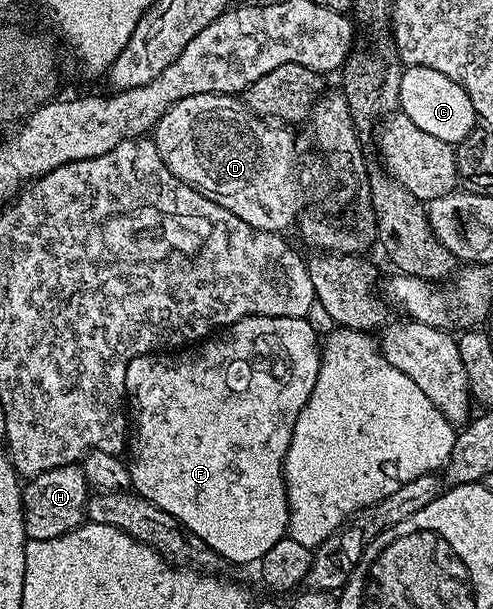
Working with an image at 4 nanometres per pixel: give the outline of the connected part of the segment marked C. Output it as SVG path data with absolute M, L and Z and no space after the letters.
M409 67L401 77L401 93L399 94L399 111L417 129L430 133L433 137L441 137L441 141L458 145L471 131L476 130L477 116L473 109L473 101L469 101L469 93L457 81L445 77L445 73L437 73L437 69L428 67Z

